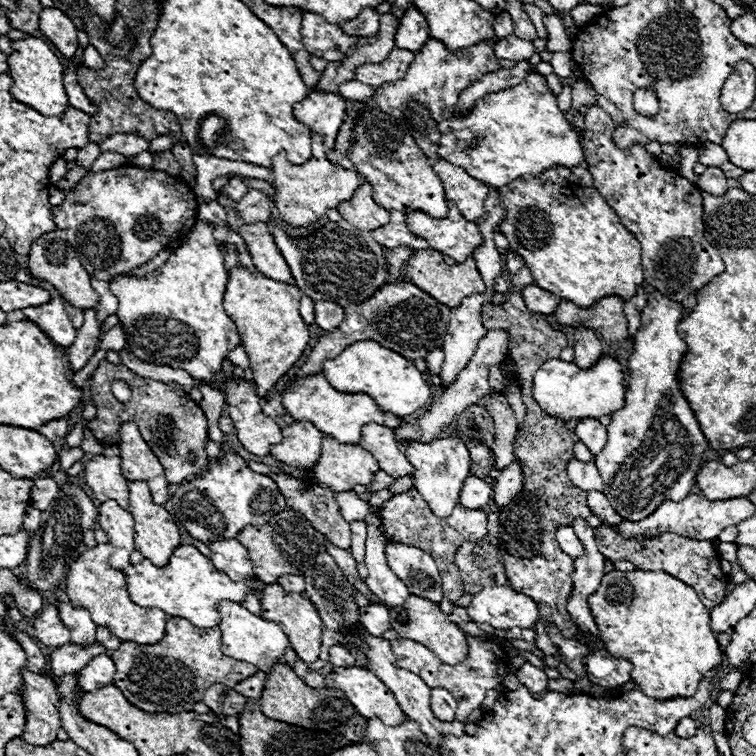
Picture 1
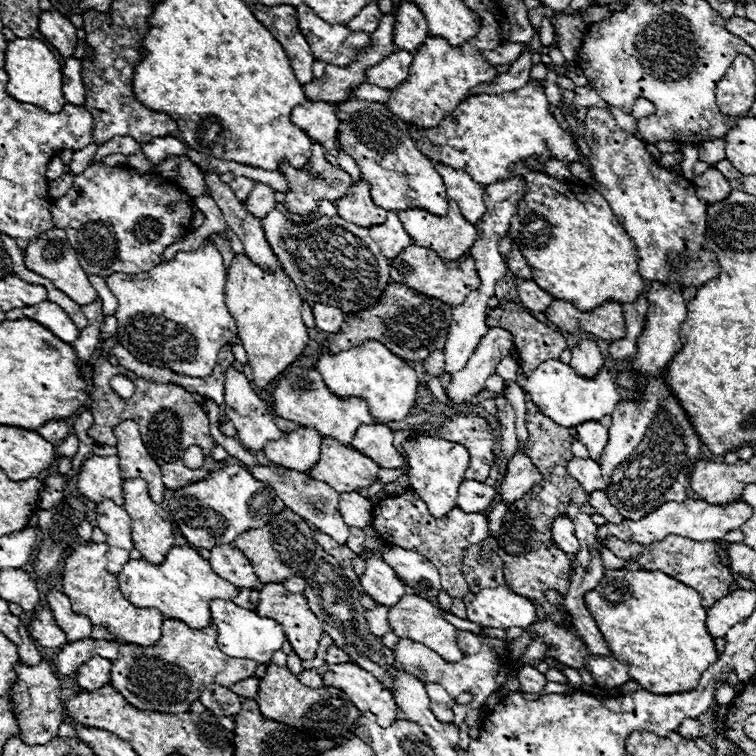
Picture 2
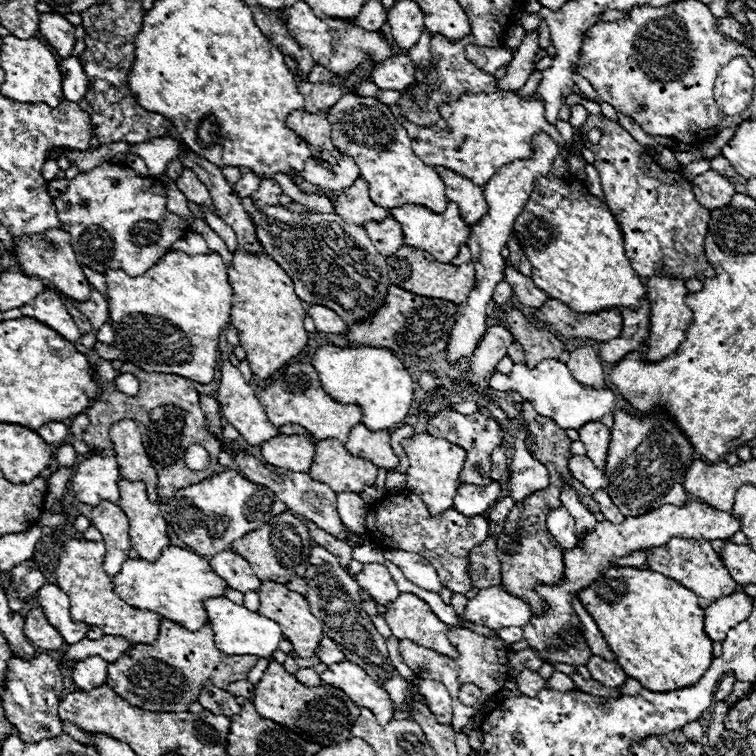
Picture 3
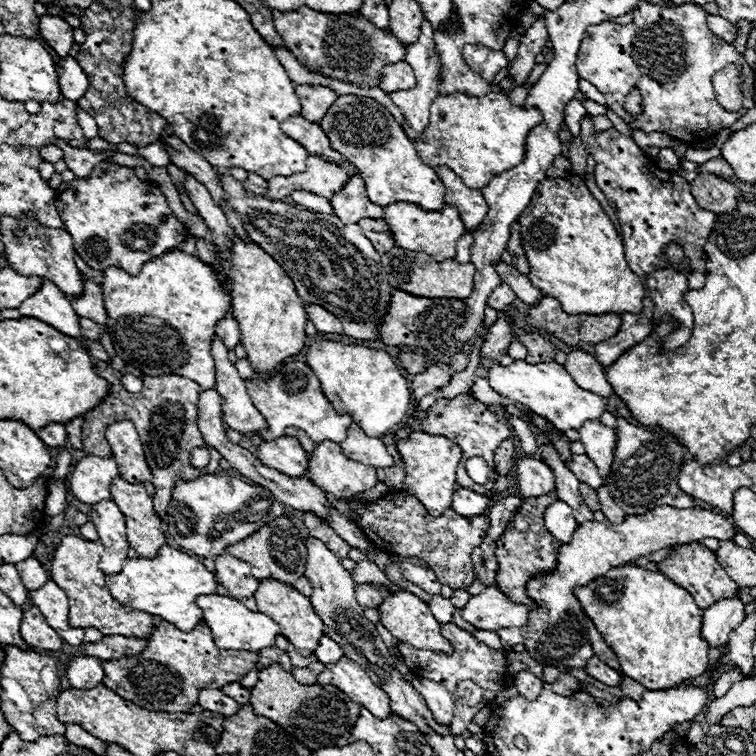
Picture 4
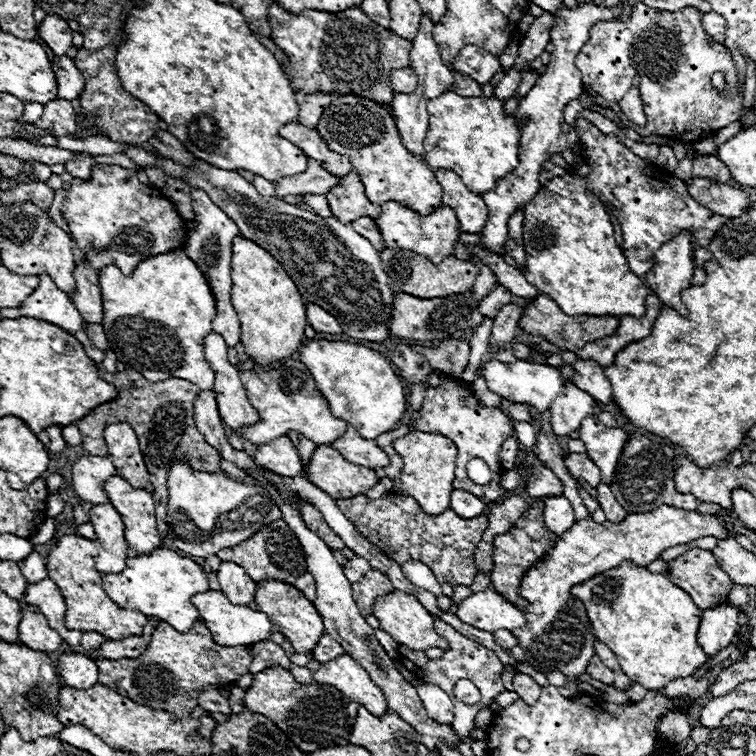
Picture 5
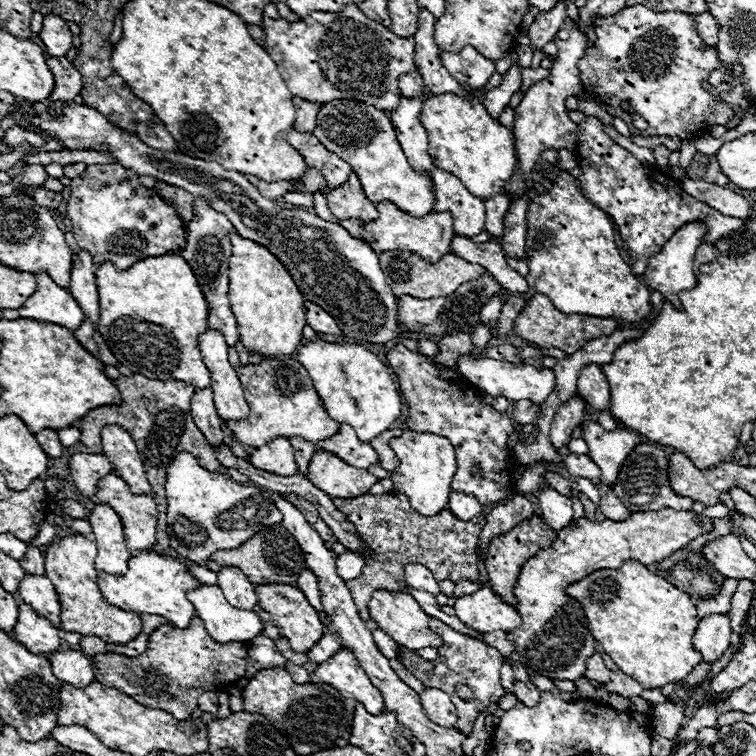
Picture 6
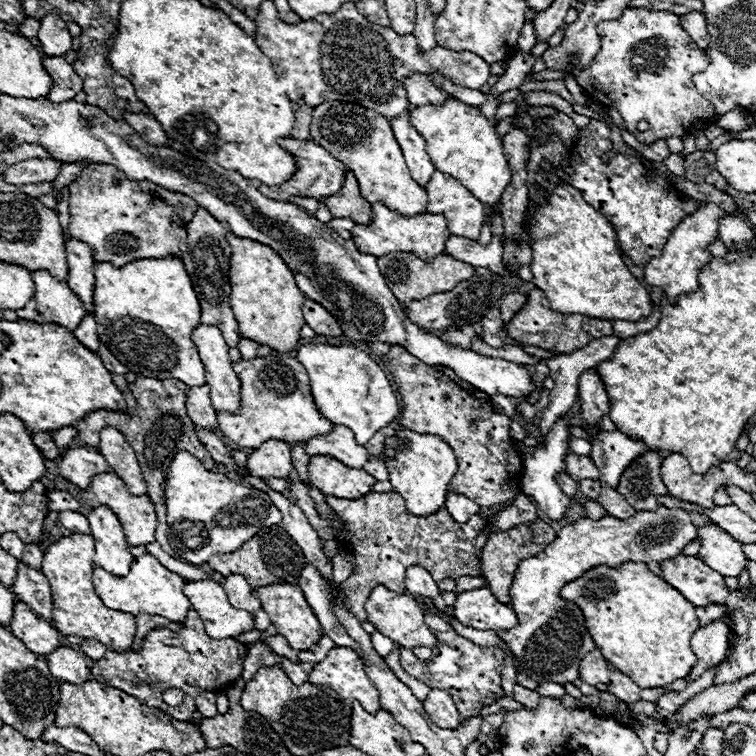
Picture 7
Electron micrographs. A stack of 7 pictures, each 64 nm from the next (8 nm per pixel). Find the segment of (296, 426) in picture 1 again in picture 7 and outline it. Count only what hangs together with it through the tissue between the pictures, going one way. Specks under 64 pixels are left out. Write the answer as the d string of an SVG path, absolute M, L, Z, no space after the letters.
M282 440L264 442L248 456L246 468L254 478L262 478L262 480L286 478L292 470L290 446L284 444Z

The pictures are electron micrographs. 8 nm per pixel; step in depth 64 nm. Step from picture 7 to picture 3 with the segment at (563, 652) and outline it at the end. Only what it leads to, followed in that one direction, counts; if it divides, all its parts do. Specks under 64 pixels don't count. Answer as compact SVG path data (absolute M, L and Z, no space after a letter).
M688 502L684 508L676 508L674 504L664 504L644 516L626 518L622 524L612 524L608 520L598 522L592 532L588 532L582 540L578 540L576 548L562 550L564 554L564 576L558 584L538 584L534 590L546 602L546 610L542 616L532 616L530 624L524 630L524 638L530 648L542 652L538 654L544 662L556 664L572 664L572 666L586 666L588 658L592 656L584 634L578 614L572 608L572 598L578 590L592 584L598 576L602 576L608 568L614 566L612 558L626 558L638 550L658 548L668 544L670 538L686 538L686 540L728 540L740 530L740 520L734 518L730 512L720 512L708 504Z

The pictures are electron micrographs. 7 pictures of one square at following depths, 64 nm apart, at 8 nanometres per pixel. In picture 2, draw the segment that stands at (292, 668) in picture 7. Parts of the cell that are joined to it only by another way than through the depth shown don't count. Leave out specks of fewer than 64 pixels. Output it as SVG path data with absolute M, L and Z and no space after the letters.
M304 670L302 674L298 674L298 680L302 684L306 684L308 688L322 688L322 676L316 670Z

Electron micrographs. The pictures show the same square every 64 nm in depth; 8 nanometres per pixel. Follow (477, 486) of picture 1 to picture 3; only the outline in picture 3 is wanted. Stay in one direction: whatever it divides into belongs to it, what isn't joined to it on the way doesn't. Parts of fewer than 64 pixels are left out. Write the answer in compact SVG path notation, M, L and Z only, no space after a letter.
M492 482L488 488L460 484L452 508L464 516L478 516L478 514L486 512L498 500L500 490L502 490L502 482Z

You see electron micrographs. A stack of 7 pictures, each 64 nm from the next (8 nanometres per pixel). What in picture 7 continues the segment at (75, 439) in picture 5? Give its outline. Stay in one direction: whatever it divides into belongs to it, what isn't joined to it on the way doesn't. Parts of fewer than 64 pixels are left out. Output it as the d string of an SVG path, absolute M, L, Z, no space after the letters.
M68 426L68 428L62 428L62 430L52 432L52 438L54 438L54 442L56 442L56 444L60 444L60 448L66 448L66 446L72 442L74 434L76 434L76 430Z

